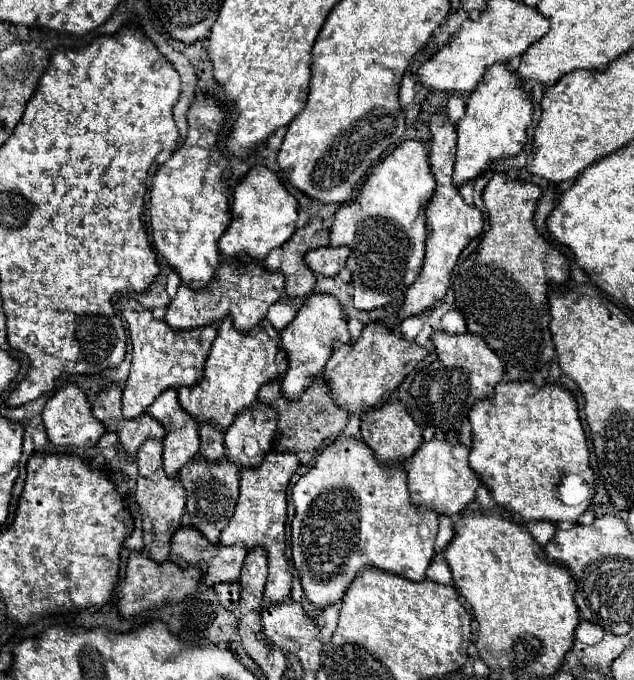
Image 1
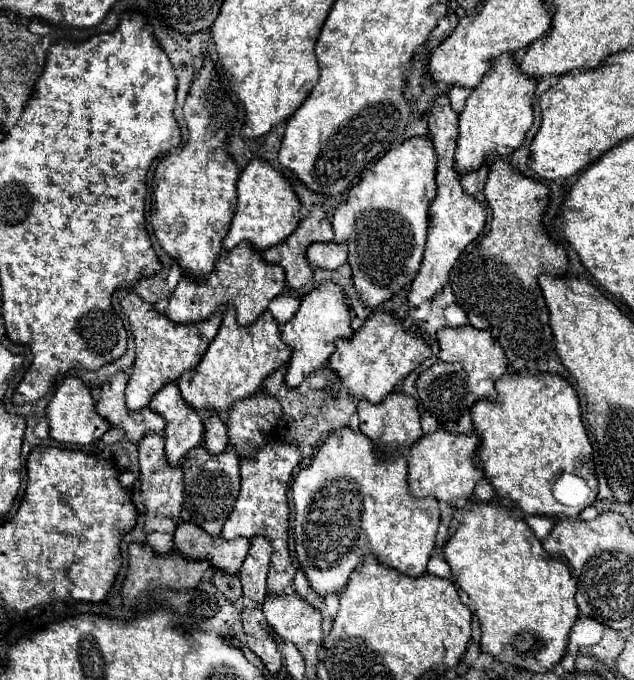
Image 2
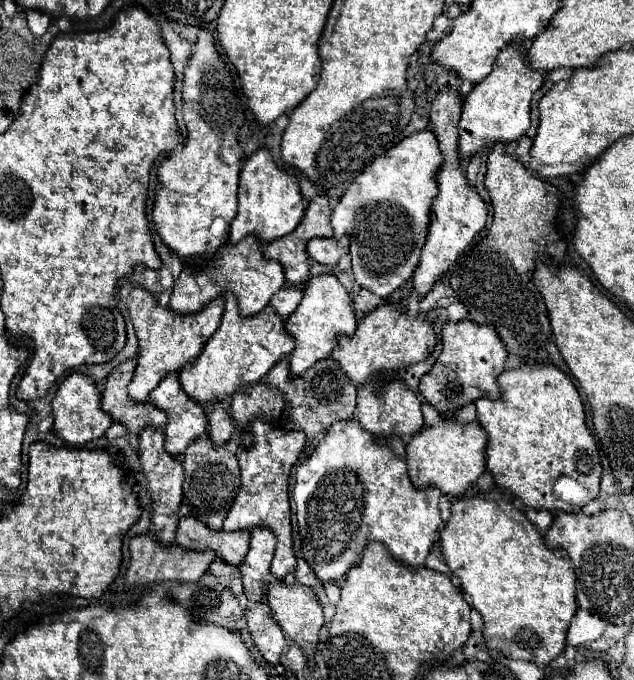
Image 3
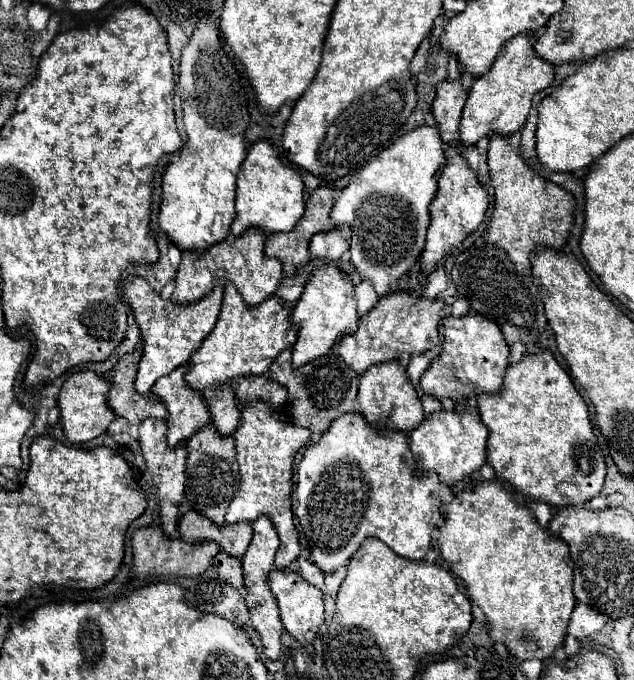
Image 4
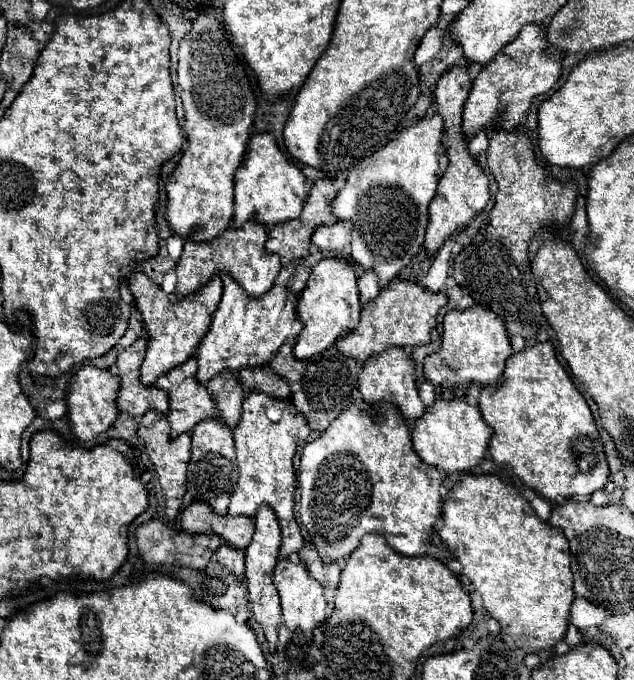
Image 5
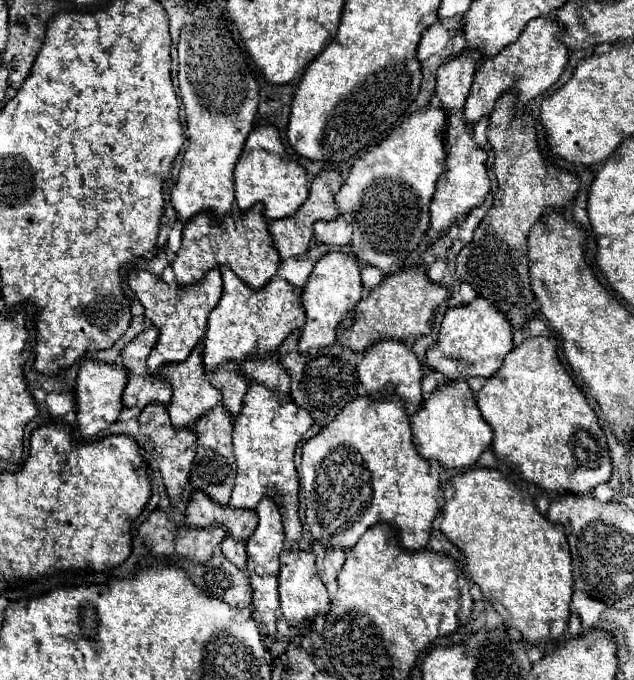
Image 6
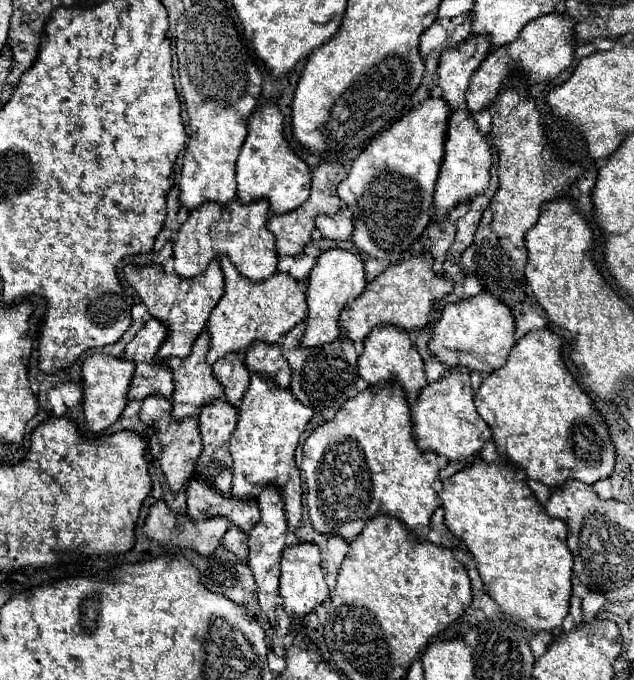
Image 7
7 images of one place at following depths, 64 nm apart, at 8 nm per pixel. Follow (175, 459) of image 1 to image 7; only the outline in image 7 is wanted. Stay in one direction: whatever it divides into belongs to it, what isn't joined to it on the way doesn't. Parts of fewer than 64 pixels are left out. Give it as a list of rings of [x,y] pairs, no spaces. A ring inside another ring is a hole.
[[[204,330],[194,346],[192,346],[192,352],[190,356],[186,358],[168,358],[166,364],[172,368],[172,374],[174,374],[174,394],[172,394],[172,404],[174,404],[174,410],[172,410],[172,416],[178,420],[178,418],[186,418],[186,416],[194,416],[198,414],[198,410],[206,404],[206,402],[212,402],[220,396],[224,396],[224,390],[220,384],[216,384],[216,378],[212,374],[212,366],[206,362],[206,354],[208,354],[208,348],[210,348],[210,336],[208,336],[208,330]]]

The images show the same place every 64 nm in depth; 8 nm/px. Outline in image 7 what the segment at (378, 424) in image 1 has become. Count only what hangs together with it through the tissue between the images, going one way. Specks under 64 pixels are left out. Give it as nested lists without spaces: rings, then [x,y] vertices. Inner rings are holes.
[[[380,324],[380,326],[372,328],[368,338],[364,340],[364,352],[358,360],[358,374],[370,386],[376,386],[386,380],[396,380],[406,392],[410,390],[416,394],[428,384],[426,374],[424,374],[424,362],[416,350],[414,342],[410,340],[410,336],[402,328],[396,328],[392,324]]]

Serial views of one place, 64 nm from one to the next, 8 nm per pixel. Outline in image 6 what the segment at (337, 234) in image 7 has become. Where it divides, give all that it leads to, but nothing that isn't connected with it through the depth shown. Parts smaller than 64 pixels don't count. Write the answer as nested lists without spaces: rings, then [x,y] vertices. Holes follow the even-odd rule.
[[[340,214],[332,222],[318,220],[314,224],[314,234],[318,244],[332,244],[332,246],[344,246],[350,244],[352,238],[352,216]]]

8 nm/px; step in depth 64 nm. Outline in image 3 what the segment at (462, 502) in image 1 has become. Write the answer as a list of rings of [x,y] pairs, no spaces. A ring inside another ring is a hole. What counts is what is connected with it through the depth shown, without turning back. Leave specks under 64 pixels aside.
[[[440,420],[436,426],[424,426],[406,446],[412,484],[416,488],[438,486],[442,494],[462,496],[462,492],[486,470],[486,440],[488,434],[478,422],[460,424],[456,420]]]

